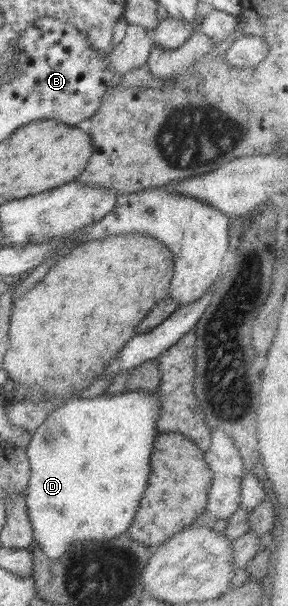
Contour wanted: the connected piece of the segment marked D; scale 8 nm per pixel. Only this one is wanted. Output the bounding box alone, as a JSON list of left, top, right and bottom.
[24,392,161,561]

